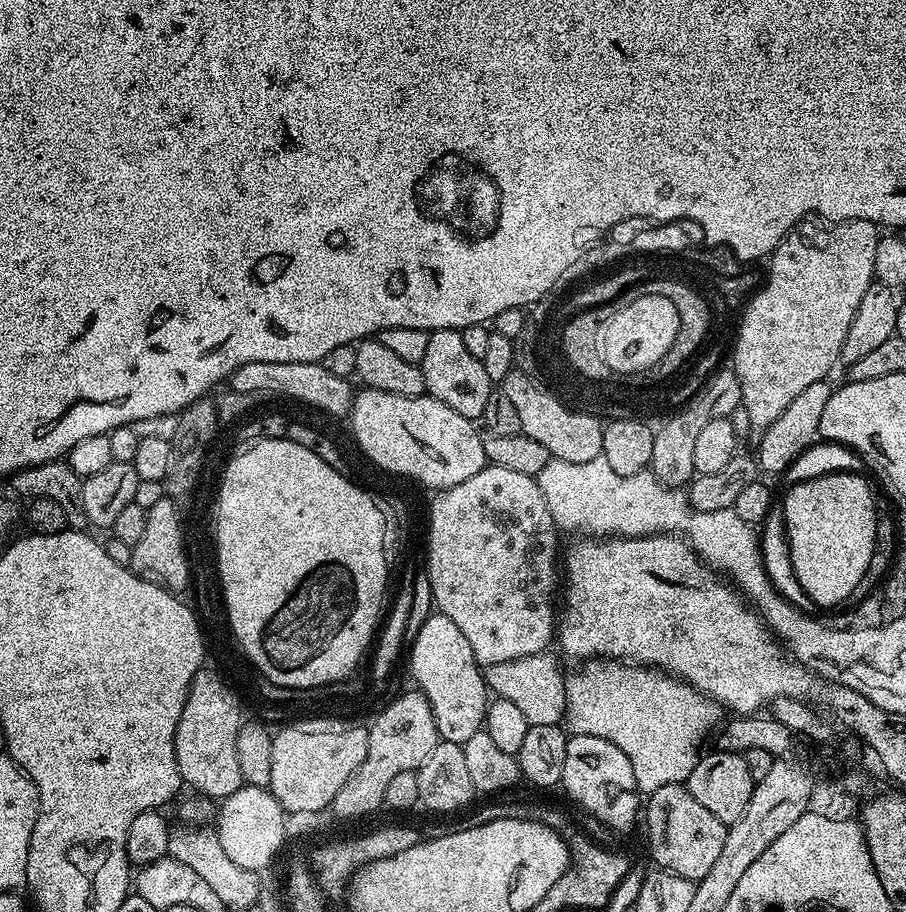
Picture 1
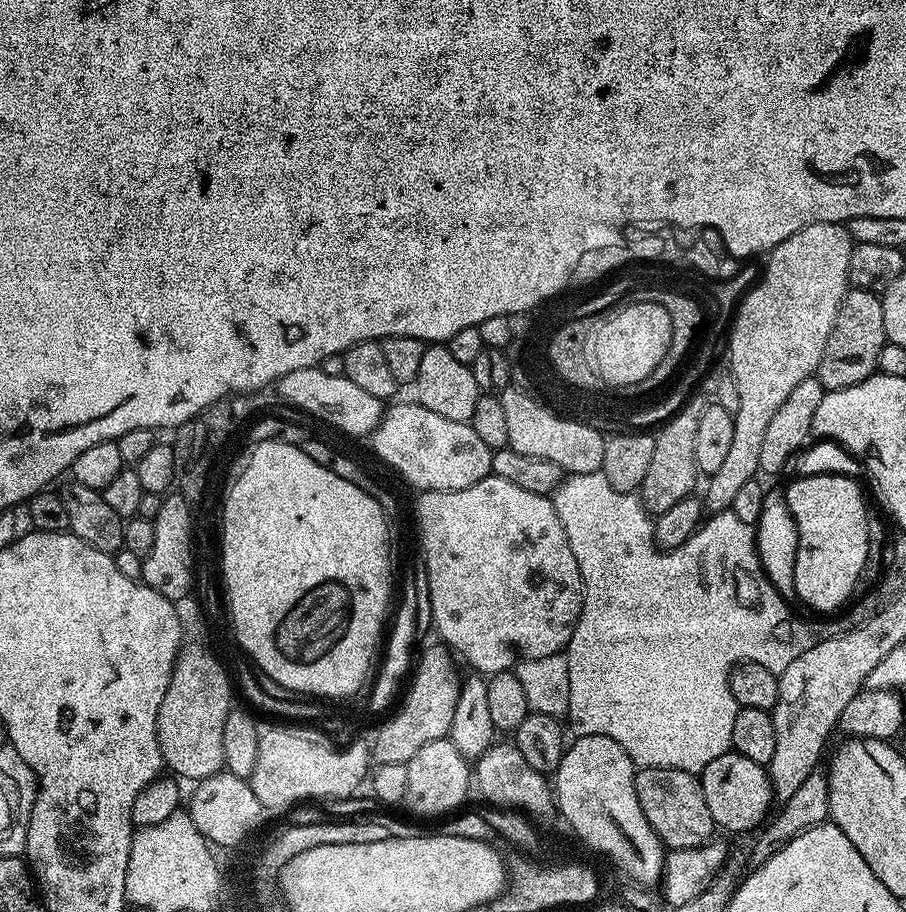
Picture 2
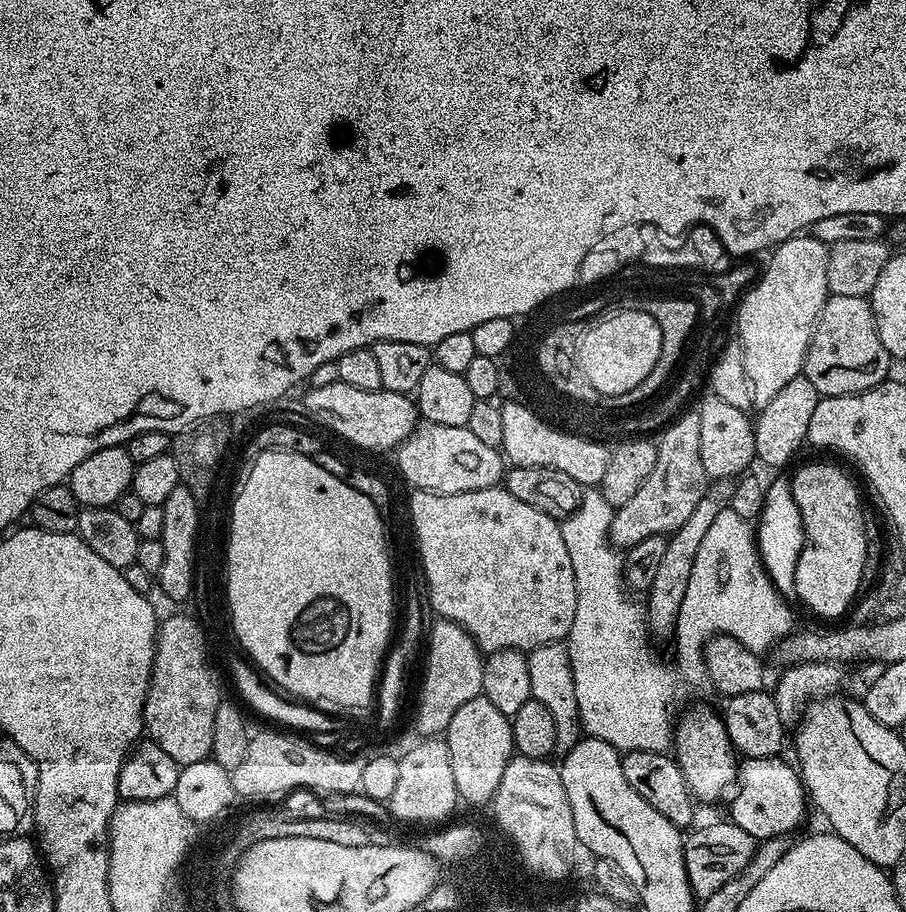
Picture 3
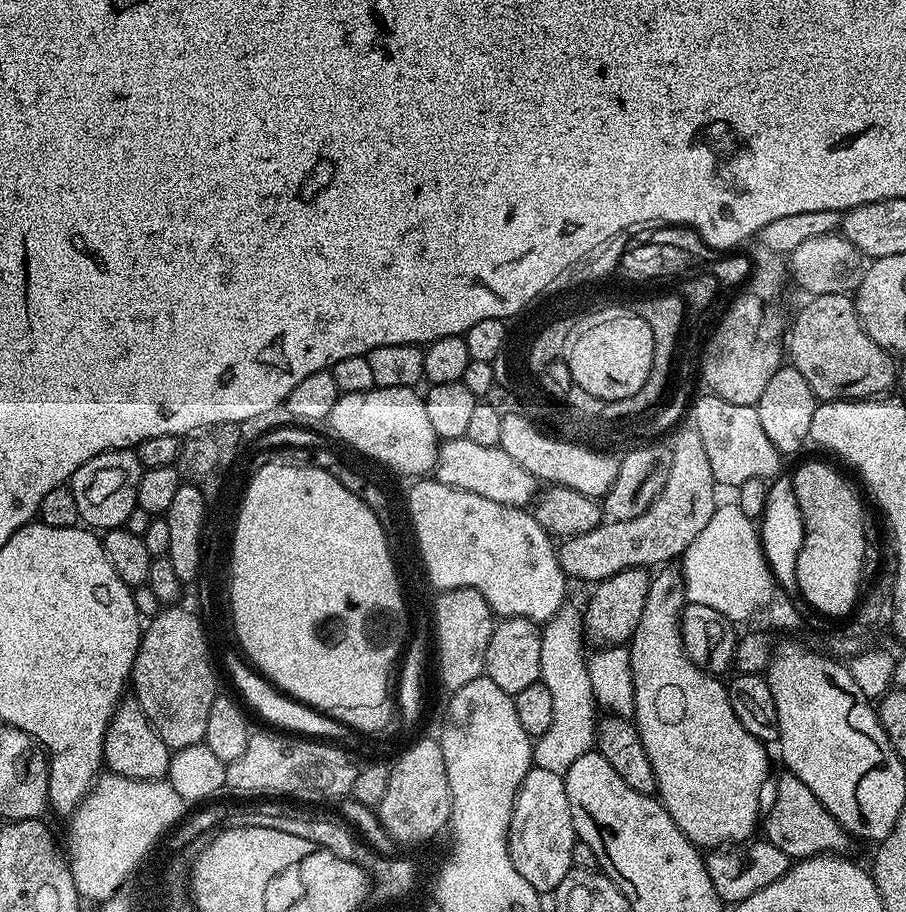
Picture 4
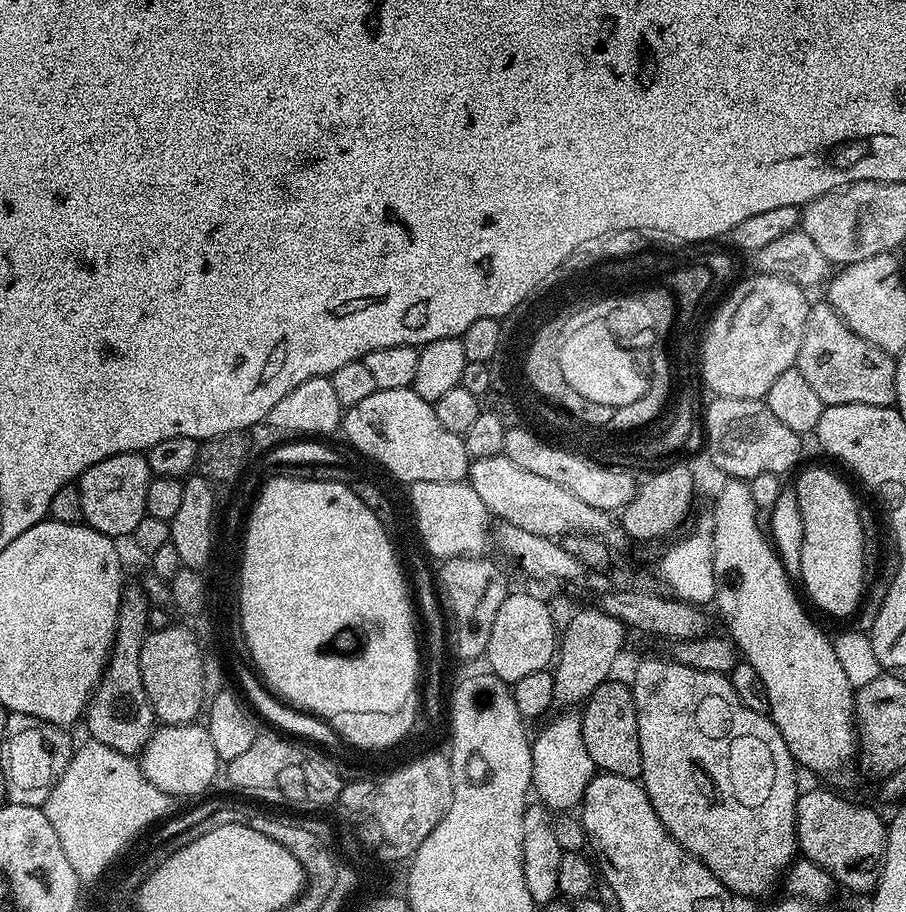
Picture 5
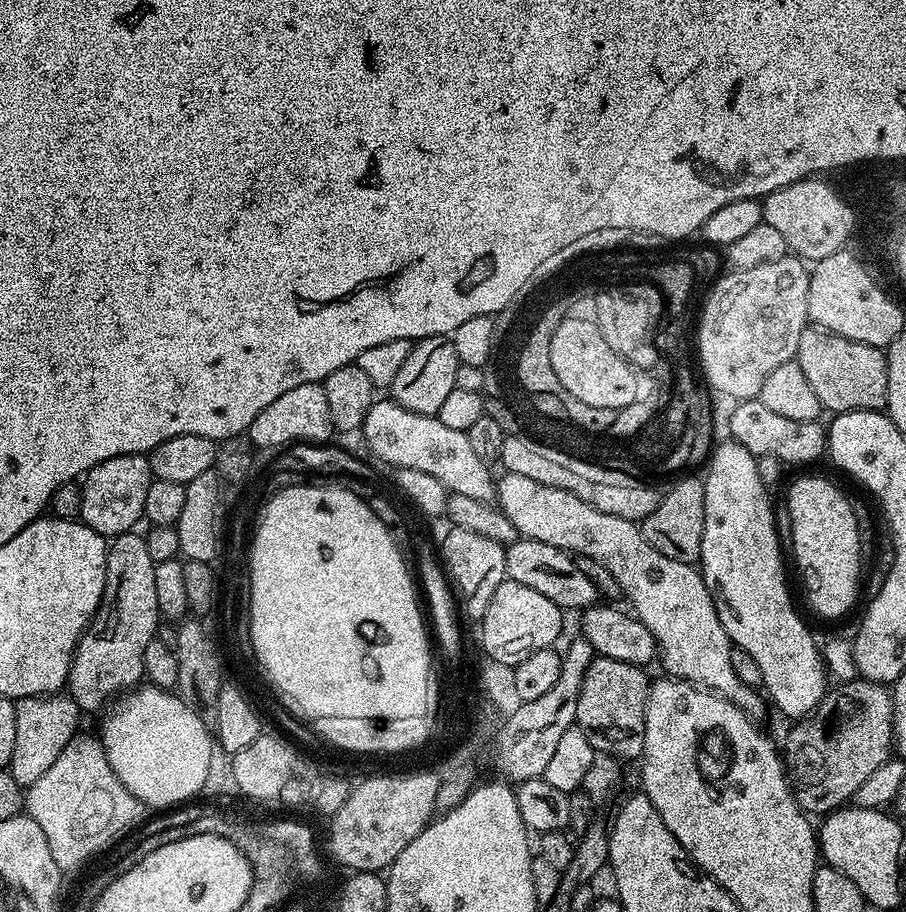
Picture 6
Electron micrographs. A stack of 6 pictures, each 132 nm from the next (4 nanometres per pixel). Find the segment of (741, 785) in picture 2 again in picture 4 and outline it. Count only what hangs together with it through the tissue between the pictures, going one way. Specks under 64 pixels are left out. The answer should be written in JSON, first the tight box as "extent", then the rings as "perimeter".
{"extent":[762,774,850,861],"perimeter":[[[784,774],[777,782],[776,797],[769,808],[767,805],[762,820],[762,832],[771,844],[778,846],[778,850],[782,850],[782,854],[793,861],[809,860],[817,854],[840,854],[850,843],[848,833],[834,818],[834,814],[830,814],[830,810],[826,810],[826,806],[814,798],[814,793],[810,786],[806,786],[806,782],[791,774]]]}

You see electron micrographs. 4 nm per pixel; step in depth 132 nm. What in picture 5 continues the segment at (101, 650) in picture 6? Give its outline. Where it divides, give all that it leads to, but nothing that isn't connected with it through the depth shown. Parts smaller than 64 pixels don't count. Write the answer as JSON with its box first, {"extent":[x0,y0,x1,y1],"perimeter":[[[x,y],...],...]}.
{"extent":[88,586,156,757],"perimeter":[[[140,586],[125,587],[124,596],[120,600],[120,613],[116,623],[116,637],[112,643],[112,655],[108,665],[104,667],[102,678],[95,692],[88,699],[88,733],[91,739],[102,742],[102,746],[110,746],[110,750],[118,750],[118,754],[139,757],[152,737],[156,716],[152,713],[150,698],[146,694],[146,686],[142,686],[142,670],[140,669],[140,651],[144,638],[148,635],[149,604]]]}

